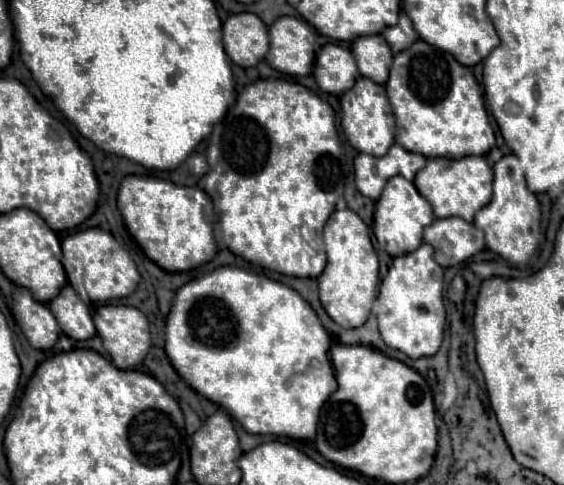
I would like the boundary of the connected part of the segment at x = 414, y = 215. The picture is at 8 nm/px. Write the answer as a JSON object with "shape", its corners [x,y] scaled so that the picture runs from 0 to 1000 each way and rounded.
{"shape":[[[704,363],[693,367],[683,379],[683,392],[676,396],[676,408],[665,416],[665,458],[661,458],[661,478],[672,499],[672,507],[690,524],[690,528],[711,528],[732,520],[750,491],[750,470],[768,458],[768,433],[761,416],[739,396],[736,379]]]}

